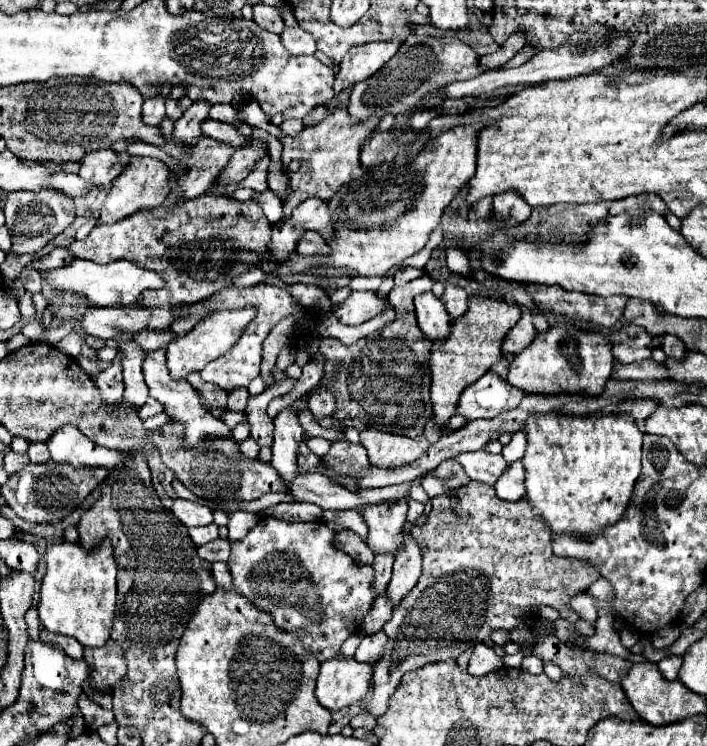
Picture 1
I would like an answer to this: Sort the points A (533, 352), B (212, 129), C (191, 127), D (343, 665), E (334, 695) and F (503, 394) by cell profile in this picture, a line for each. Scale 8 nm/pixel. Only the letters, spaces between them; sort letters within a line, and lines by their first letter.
A
B
C
D E
F

